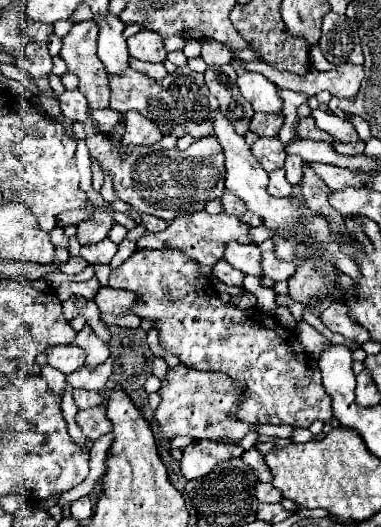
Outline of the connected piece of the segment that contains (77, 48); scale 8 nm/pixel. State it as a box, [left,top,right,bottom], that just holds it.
[60,20,110,108]

